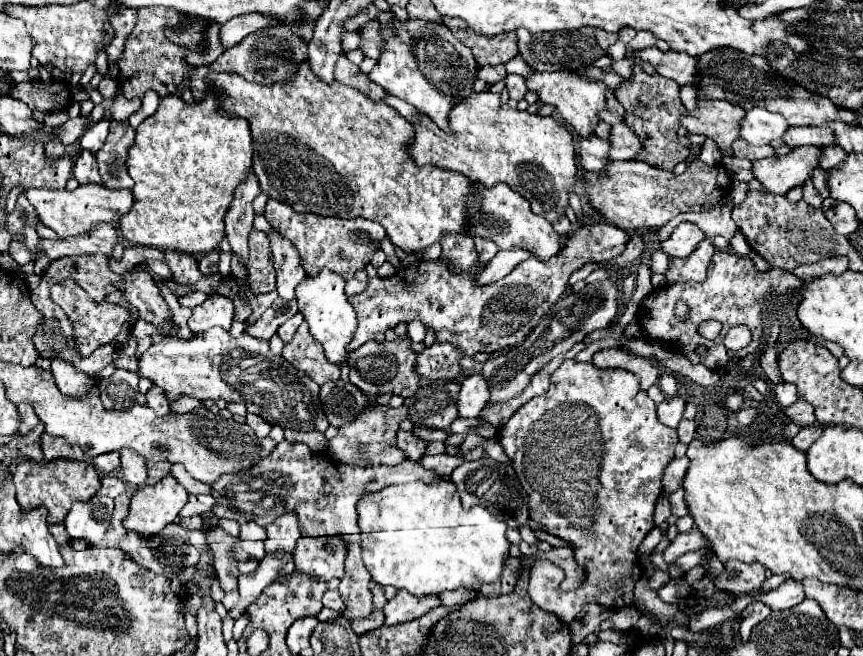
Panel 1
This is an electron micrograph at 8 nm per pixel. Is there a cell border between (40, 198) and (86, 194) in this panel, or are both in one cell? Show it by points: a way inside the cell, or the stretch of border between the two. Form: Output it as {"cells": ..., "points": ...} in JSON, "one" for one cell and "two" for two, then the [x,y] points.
{"cells":"one","points":[[40,197]]}

